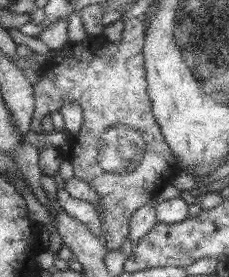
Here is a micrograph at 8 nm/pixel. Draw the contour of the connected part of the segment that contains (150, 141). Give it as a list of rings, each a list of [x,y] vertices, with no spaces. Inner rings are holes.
[[[143,17],[131,18],[131,20],[124,22],[124,30],[121,41],[119,42],[113,43],[107,40],[103,33],[97,35],[87,34],[87,36],[85,36],[83,40],[79,40],[79,42],[73,43],[68,41],[67,44],[60,49],[51,50],[47,55],[47,65],[39,74],[39,82],[35,84],[33,93],[35,108],[31,119],[30,130],[35,131],[37,134],[44,131],[41,123],[45,115],[55,114],[55,111],[59,112],[64,103],[69,101],[71,101],[71,103],[77,103],[77,105],[80,105],[83,110],[84,119],[80,132],[75,135],[73,139],[70,139],[70,141],[72,141],[72,147],[69,160],[74,169],[74,176],[85,181],[85,183],[89,184],[91,188],[99,194],[99,203],[95,204],[95,208],[97,208],[97,214],[101,216],[101,222],[103,222],[103,225],[101,225],[101,228],[103,228],[102,239],[105,242],[105,248],[107,248],[107,251],[118,250],[123,247],[123,245],[126,245],[126,241],[128,241],[129,237],[130,220],[133,213],[140,207],[143,207],[146,203],[149,203],[153,197],[156,197],[163,188],[172,182],[173,177],[180,173],[179,164],[177,164],[177,156],[173,155],[171,148],[169,148],[169,144],[165,142],[165,136],[161,133],[160,126],[155,120],[152,112],[152,103],[147,93],[147,71],[145,69],[145,55],[143,55],[143,46],[145,43],[144,22]],[[45,72],[51,73],[53,80],[47,78]]]

